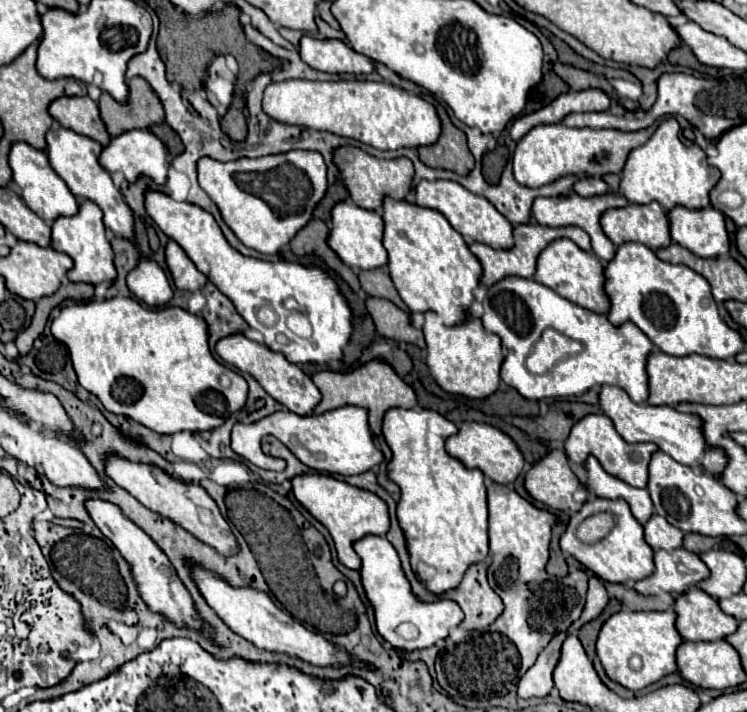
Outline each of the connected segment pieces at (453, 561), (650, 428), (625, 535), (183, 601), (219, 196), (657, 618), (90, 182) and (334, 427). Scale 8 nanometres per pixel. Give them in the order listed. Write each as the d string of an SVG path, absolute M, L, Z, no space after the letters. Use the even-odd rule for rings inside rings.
M419 405L411 409L392 408L386 412L382 426L382 434L394 454L388 464L388 476L402 490L396 516L406 534L412 566L434 594L456 588L466 568L488 556L484 474L468 470L460 460L450 458L444 444L456 432L458 428L442 414Z
M602 386L600 406L614 420L618 434L630 444L634 444L634 442L654 442L662 452L670 454L680 464L700 468L702 472L712 474L714 478L720 478L720 474L724 472L724 468L728 464L728 458L726 458L722 448L708 448L706 438L702 438L704 420L696 414L682 414L682 412L676 412L674 408L670 408L670 406L636 404L618 386Z
M592 498L592 500L588 500L582 506L580 512L576 512L570 518L570 522L566 526L566 532L560 538L560 548L562 548L562 552L574 556L588 570L592 570L596 576L600 576L600 580L604 580L604 582L618 582L618 584L624 584L628 580L630 582L636 582L636 580L648 578L654 572L654 552L646 544L646 540L642 542L642 534L644 534L642 524L632 516L630 506L624 500ZM594 512L596 514L598 512L612 512L612 516L614 516L614 528L608 532L608 536L604 536L596 544L584 544L584 542L580 542L576 538L576 528L578 528L578 524L582 520L586 520L588 516L592 516Z
M88 498L84 506L102 534L122 552L122 556L126 556L126 562L132 566L140 596L146 600L148 608L152 612L168 616L170 620L174 620L174 624L178 624L178 628L186 628L186 624L194 620L194 602L186 588L182 588L182 582L178 580L178 574L174 572L166 554L154 544L154 540L150 540L150 536L146 536L146 532L142 532L130 518L126 518L116 504L102 498Z
M294 150L282 156L242 158L218 162L202 158L198 162L198 182L218 206L228 228L238 240L260 254L278 254L300 228L304 228L328 190L328 168L320 152Z
M620 610L614 616L610 616L598 636L596 652L598 658L606 670L606 674L620 682L622 686L630 690L642 690L654 682L658 682L662 676L678 672L676 664L676 648L684 642L680 632L676 630L676 612L664 610L664 612L632 612L632 610ZM632 654L638 654L642 658L642 670L632 670L628 666L628 660Z
M54 126L46 134L46 140L48 140L50 164L58 172L58 176L62 176L62 180L68 184L68 188L74 192L74 196L78 200L92 200L94 204L98 204L100 210L104 212L106 228L110 228L118 238L124 238L124 240L130 240L130 242L136 244L134 212L126 204L122 192L114 186L110 172L104 170L98 162L98 156L102 154L102 144L98 144L96 140L92 140L88 136L82 136L74 130L62 128L62 126Z
M342 406L320 416L298 416L290 410L274 412L254 424L236 424L232 430L232 450L242 456L246 462L256 464L258 468L270 470L270 456L260 450L260 442L266 434L278 436L302 464L330 474L362 474L374 468L384 460L384 454L374 446L372 432L368 426L368 410L360 406Z

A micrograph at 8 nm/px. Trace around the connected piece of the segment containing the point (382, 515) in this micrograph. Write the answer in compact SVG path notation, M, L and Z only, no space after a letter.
M302 474L292 480L292 490L298 502L320 522L328 528L328 532L334 538L338 560L352 568L360 570L362 562L358 554L354 552L354 542L368 536L368 534L380 534L384 536L390 530L390 516L388 516L388 506L382 498L376 494L350 486L342 480L336 480L326 474Z

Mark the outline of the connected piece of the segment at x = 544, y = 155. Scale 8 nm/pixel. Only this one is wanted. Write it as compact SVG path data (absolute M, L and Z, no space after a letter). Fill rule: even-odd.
M548 124L536 126L530 130L516 146L512 157L514 178L528 186L540 188L546 184L556 182L568 174L588 174L588 176L604 176L604 174L618 174L622 172L630 150L642 146L656 130L656 124L638 132L620 132L620 130L594 130L594 128L568 128L566 124ZM604 152L606 158L602 162L592 162L596 154Z

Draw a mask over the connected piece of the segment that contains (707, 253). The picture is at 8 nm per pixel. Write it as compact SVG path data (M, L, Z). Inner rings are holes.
M678 206L670 210L668 216L672 240L696 256L720 258L730 252L730 234L726 228L726 218L720 210L690 210Z

